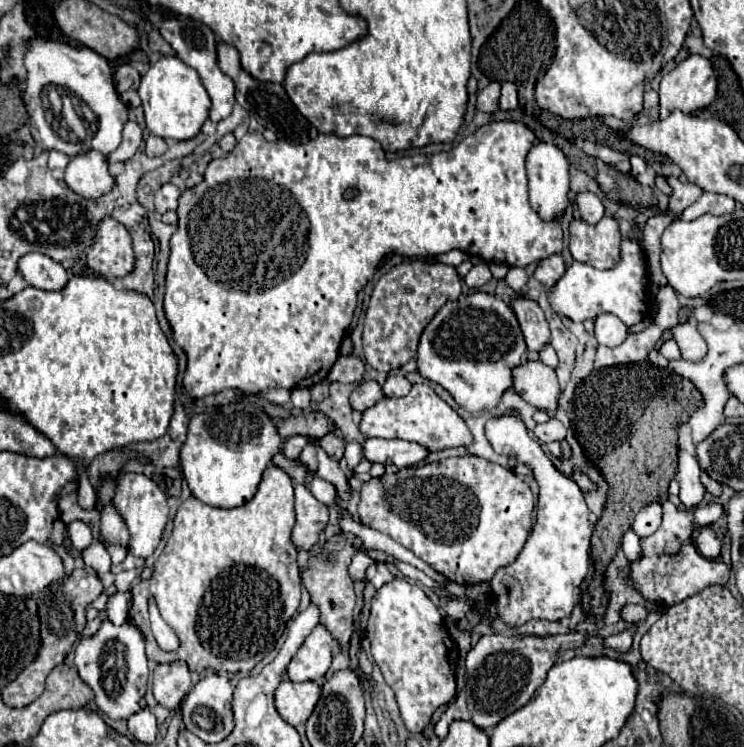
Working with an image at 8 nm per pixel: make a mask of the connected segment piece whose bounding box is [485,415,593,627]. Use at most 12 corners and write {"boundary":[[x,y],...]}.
{"boundary":[[519,417],[493,449],[539,483],[517,561],[489,581],[507,627],[561,621],[579,601],[593,525],[577,483]]}

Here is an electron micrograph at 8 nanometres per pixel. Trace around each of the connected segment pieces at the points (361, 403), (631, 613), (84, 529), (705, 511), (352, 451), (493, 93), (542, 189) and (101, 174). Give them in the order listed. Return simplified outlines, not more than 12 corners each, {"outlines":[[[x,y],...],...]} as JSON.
{"outlines":[[[363,381],[351,393],[357,411],[373,407],[385,397],[377,381]],[[625,605],[621,619],[637,623],[651,611],[643,605]],[[83,521],[67,525],[69,539],[77,551],[87,549],[93,541],[89,525]],[[723,505],[695,509],[695,527],[705,527],[723,515]],[[349,443],[345,461],[351,471],[361,461],[363,447]],[[489,83],[477,95],[477,111],[499,109],[501,83]],[[555,145],[527,155],[529,203],[543,221],[569,207],[569,161]],[[101,151],[71,157],[65,183],[87,199],[115,187]]]}

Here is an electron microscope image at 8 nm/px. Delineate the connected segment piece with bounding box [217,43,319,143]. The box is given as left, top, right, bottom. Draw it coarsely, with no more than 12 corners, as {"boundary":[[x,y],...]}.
{"boundary":[[219,43],[219,67],[235,81],[237,103],[289,143],[319,131],[281,83],[261,83]]}

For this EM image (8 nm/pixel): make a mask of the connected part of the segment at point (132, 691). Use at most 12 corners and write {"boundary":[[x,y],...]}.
{"boundary":[[103,621],[75,667],[111,719],[141,709],[149,677],[135,625]]}

